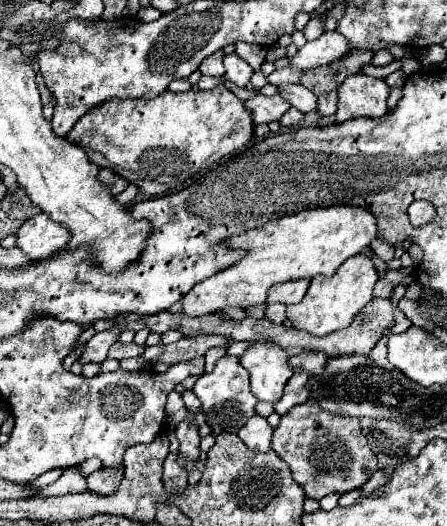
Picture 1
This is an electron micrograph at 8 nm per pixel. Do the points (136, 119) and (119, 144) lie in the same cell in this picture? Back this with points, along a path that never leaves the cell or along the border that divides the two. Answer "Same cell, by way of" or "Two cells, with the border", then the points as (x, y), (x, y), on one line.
Same cell, by way of (119, 125)

